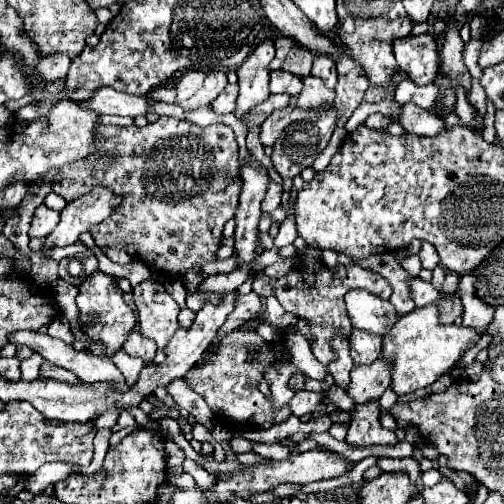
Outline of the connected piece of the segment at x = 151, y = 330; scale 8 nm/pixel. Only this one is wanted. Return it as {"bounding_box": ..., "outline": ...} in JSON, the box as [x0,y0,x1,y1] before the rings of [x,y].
{"bounding_box":[133,279,179,365],"outline":[[[147,279],[133,287],[133,301],[139,313],[139,331],[157,343],[157,355],[153,359],[157,365],[165,359],[163,349],[179,327],[179,305],[165,291],[165,287],[153,279]]]}

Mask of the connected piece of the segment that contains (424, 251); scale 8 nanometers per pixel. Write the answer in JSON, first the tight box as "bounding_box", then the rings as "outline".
{"bounding_box":[419,243,439,269],"outline":[[[423,243],[421,245],[421,251],[419,251],[419,259],[421,259],[421,265],[423,269],[435,269],[437,263],[439,263],[439,255],[437,255],[437,249],[431,245],[431,243]]]}

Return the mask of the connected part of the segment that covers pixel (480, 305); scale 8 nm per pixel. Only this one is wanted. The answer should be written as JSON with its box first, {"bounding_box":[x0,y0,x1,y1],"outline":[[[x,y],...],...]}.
{"bounding_box":[457,275,495,331],"outline":[[[463,275],[457,285],[457,297],[463,303],[463,325],[473,327],[477,331],[485,331],[485,327],[493,321],[495,307],[485,303],[477,291],[475,291],[475,277],[473,275]]]}

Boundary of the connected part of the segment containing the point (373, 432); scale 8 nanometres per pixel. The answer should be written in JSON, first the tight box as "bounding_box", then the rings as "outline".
{"bounding_box":[347,399,397,447],"outline":[[[377,399],[355,405],[353,419],[347,431],[347,443],[357,447],[397,443],[395,433],[381,425],[381,405]]]}

